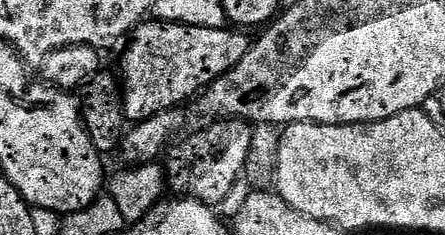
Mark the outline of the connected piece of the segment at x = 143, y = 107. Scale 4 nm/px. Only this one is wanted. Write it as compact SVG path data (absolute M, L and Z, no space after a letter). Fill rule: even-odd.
M143 21L129 35L126 55L122 58L122 102L127 119L134 124L181 107L181 102L190 97L193 99L203 88L236 68L252 45L251 39L246 39L238 28L217 30L182 26L179 22L150 21Z

